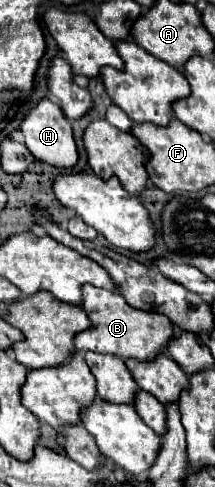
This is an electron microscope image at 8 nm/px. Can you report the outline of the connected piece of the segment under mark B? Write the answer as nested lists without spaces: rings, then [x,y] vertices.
[[[83,286],[83,308],[93,322],[93,330],[83,330],[73,338],[77,352],[101,352],[101,354],[115,354],[119,358],[137,358],[137,360],[151,360],[159,350],[165,350],[167,342],[173,336],[173,324],[163,314],[153,314],[153,310],[133,310],[125,302],[123,296],[111,290],[101,290],[95,286]]]

